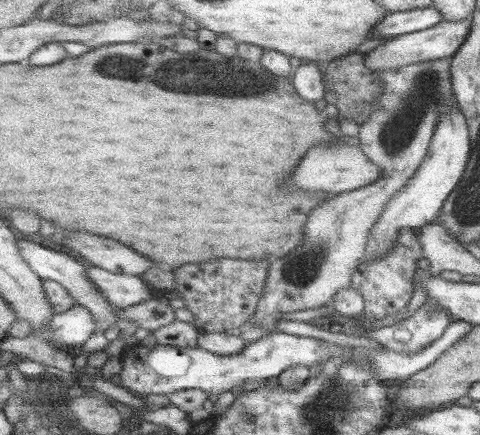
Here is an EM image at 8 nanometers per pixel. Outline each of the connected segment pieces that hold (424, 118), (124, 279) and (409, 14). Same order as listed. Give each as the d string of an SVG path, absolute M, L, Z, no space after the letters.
M441 58L373 71L385 82L384 93L377 99L379 109L369 121L359 124L359 140L365 154L381 166L383 176L379 182L338 193L329 202L317 206L307 222L301 248L287 254L285 260L279 258L271 264L271 278L259 301L254 321L251 321L266 330L263 336L277 333L277 322L283 321L291 312L331 307L340 290L352 286L354 274L359 271L370 246L372 230L386 206L395 194L407 187L426 160L441 115L451 108L459 108L452 83L453 59Z
M93 264L86 268L86 271L98 292L102 292L111 304L121 309L159 295L159 292L140 276L115 274Z
M434 6L405 12L393 12L374 26L373 38L393 38L410 34L431 28L443 21L443 15Z

